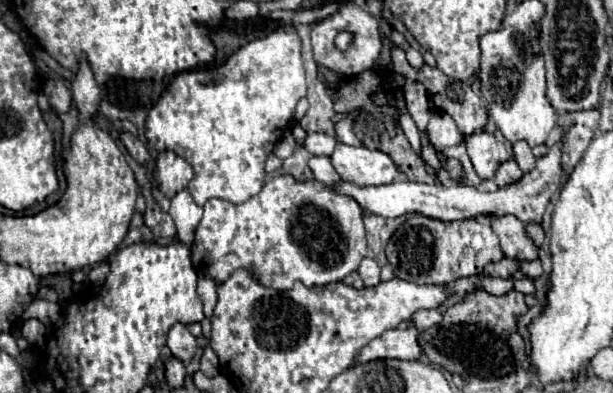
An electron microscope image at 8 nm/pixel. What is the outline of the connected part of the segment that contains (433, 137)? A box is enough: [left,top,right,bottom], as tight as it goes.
[427,112,463,150]

